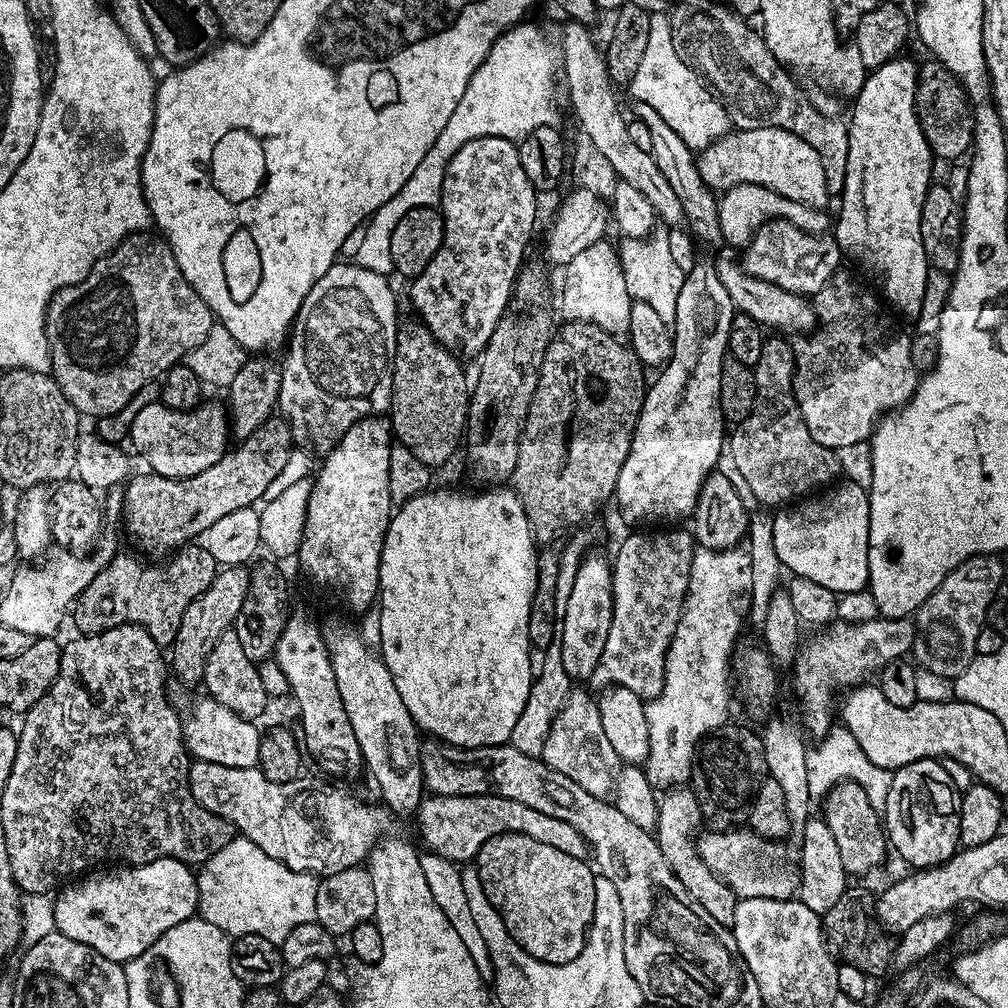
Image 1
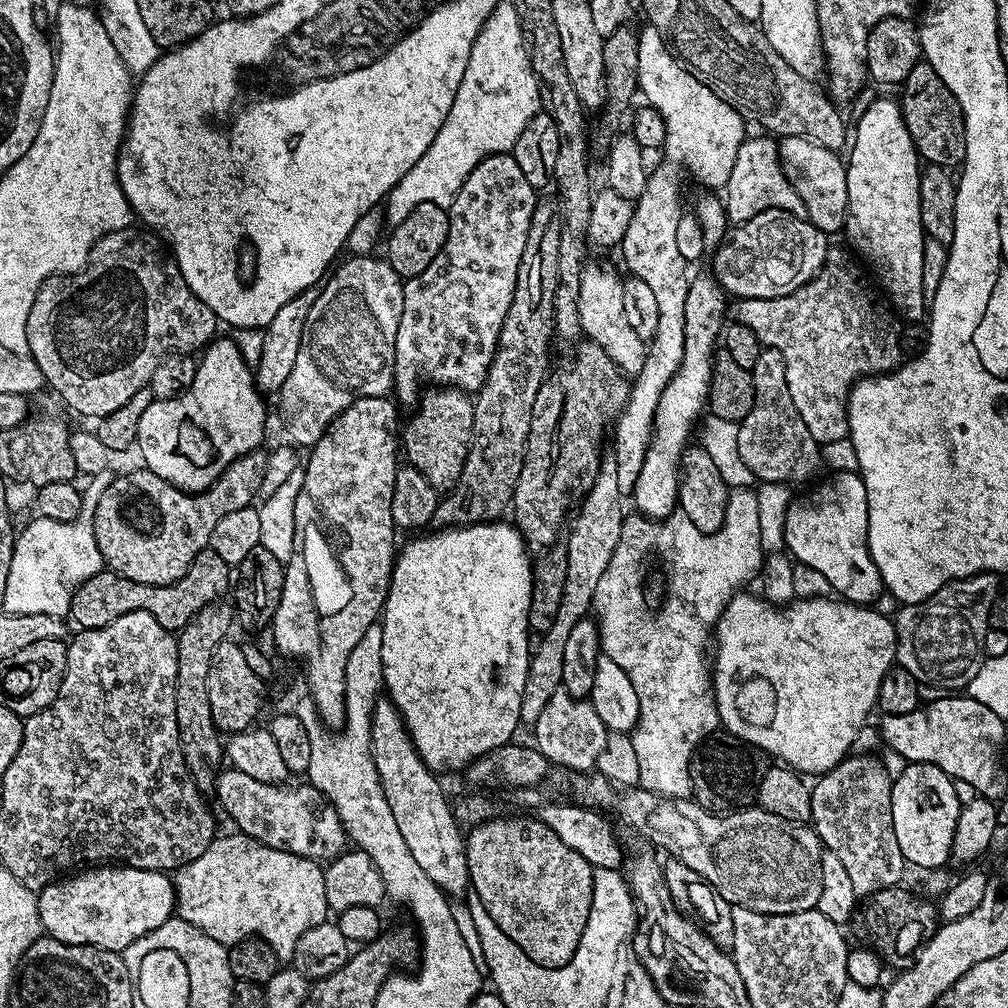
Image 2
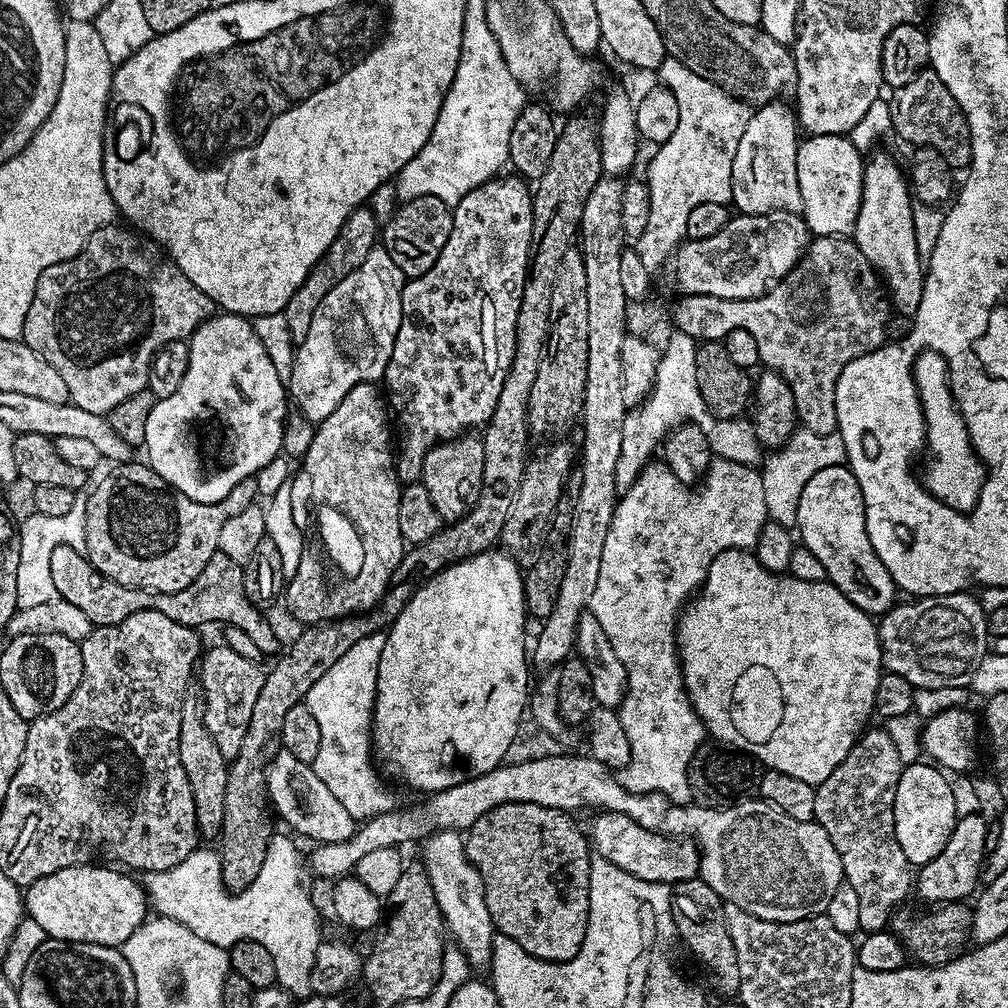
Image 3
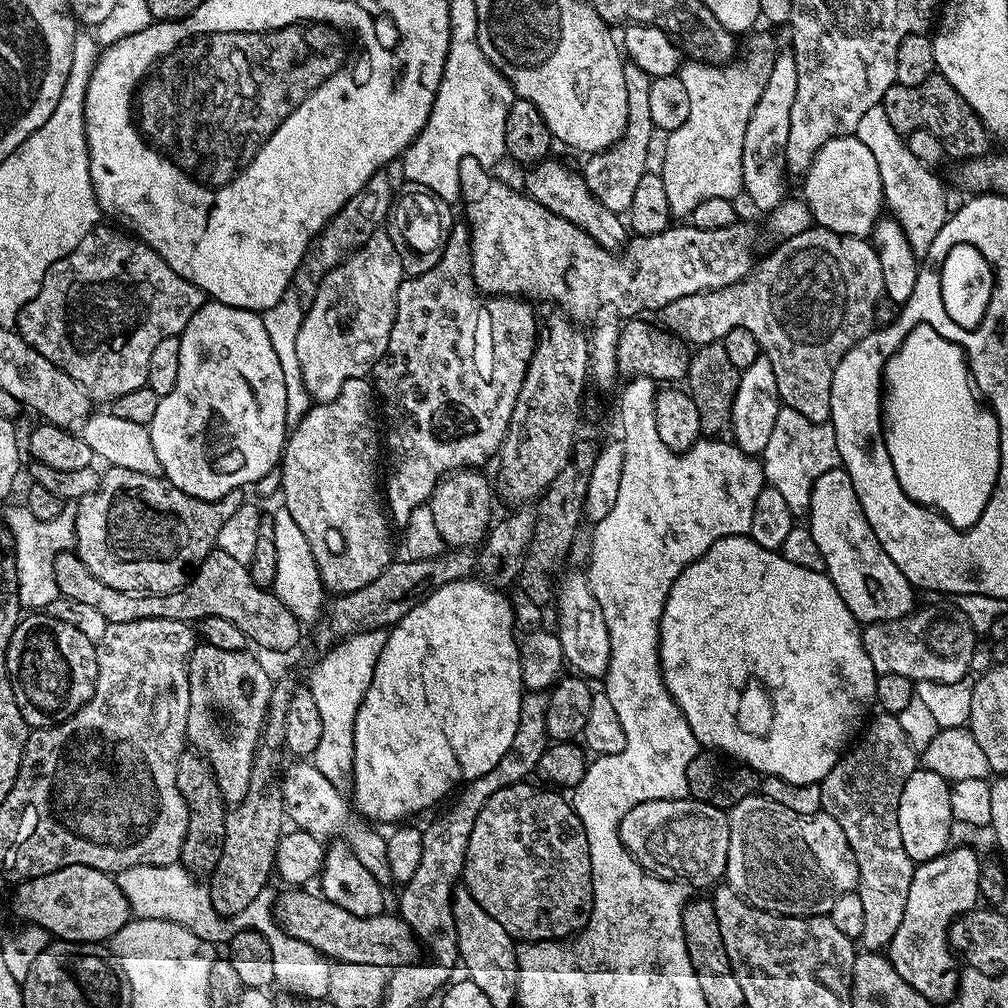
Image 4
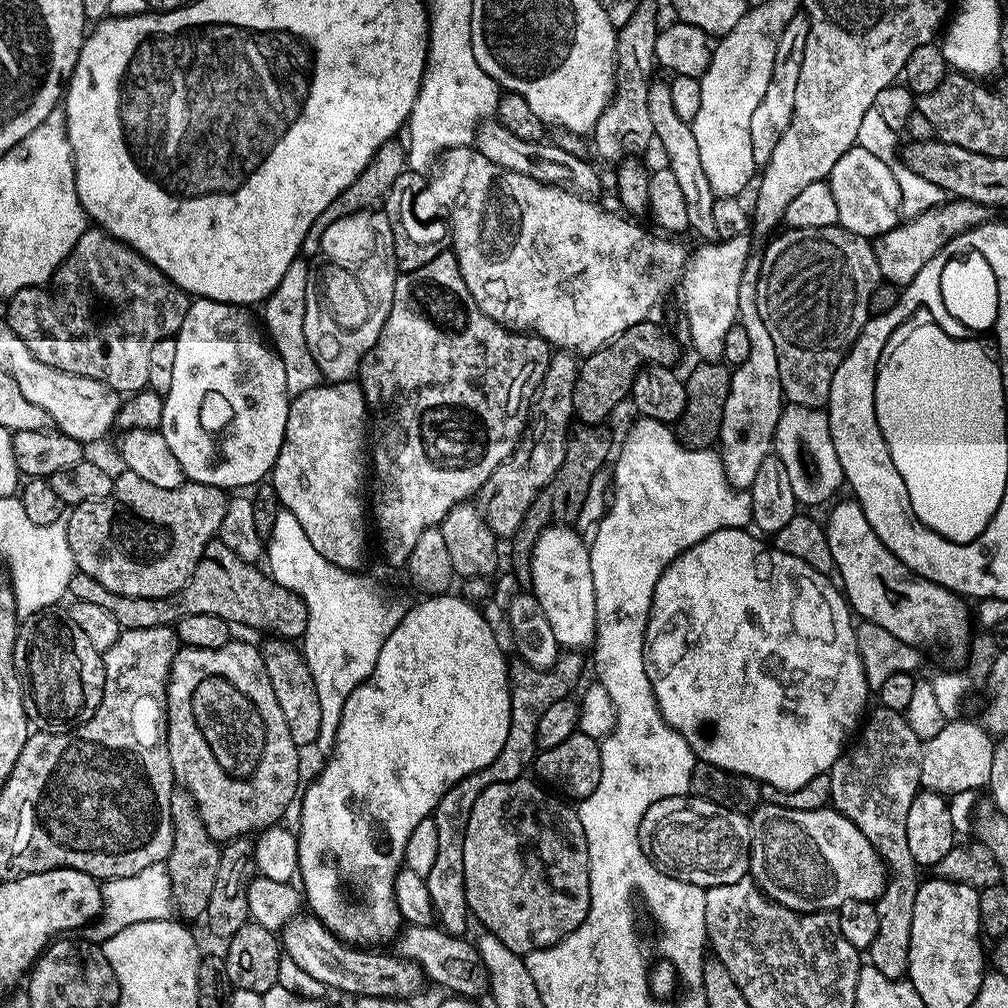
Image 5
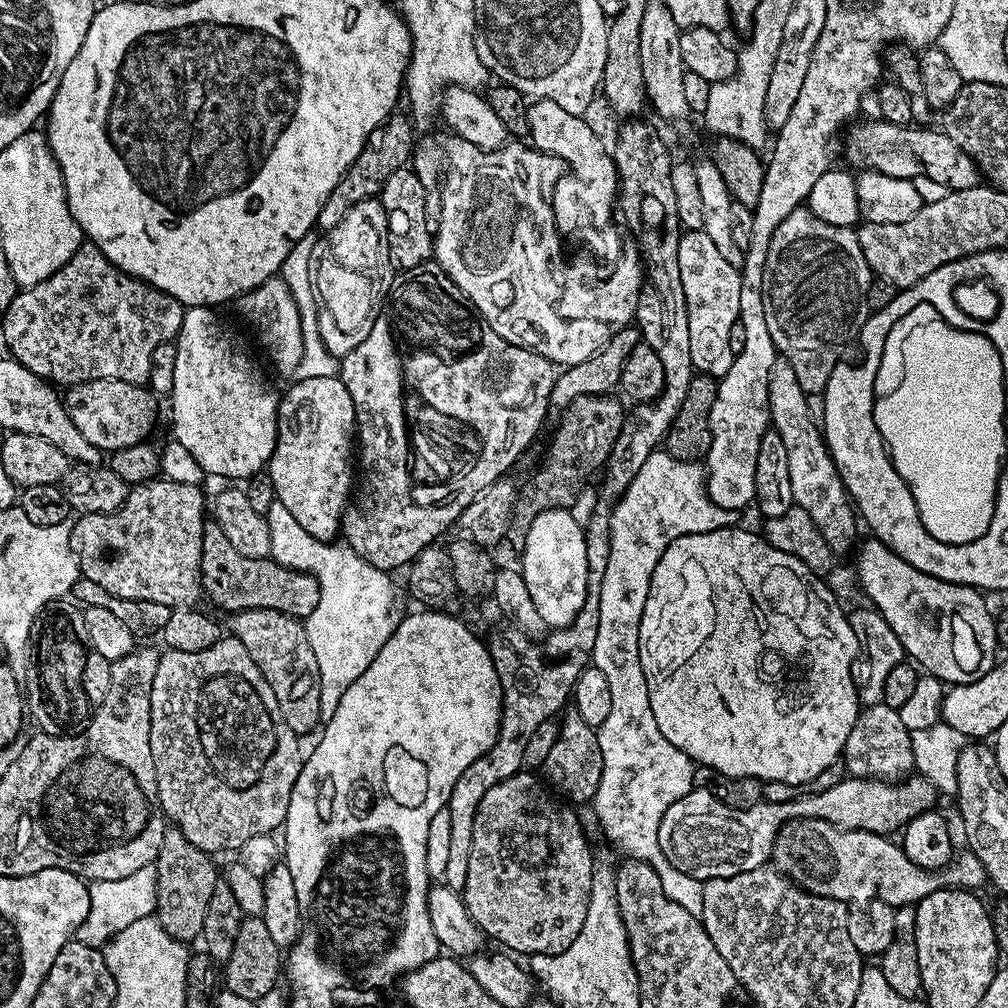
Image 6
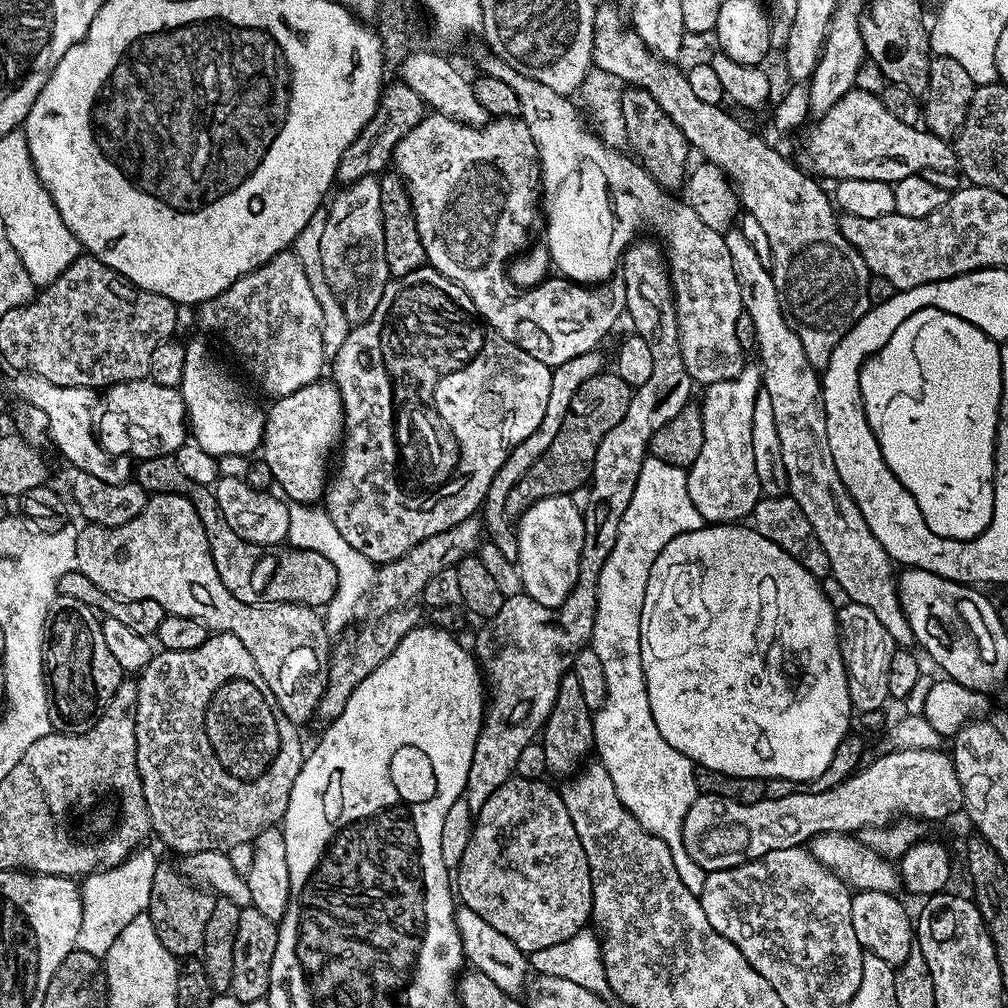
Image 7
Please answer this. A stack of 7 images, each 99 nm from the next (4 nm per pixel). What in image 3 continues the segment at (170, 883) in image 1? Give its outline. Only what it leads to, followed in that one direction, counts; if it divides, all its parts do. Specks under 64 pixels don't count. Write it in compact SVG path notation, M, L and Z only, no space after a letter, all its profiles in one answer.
M96 862L54 870L54 874L46 874L33 884L27 885L23 897L27 919L32 919L45 932L45 937L71 940L77 944L101 944L120 948L126 938L130 938L130 934L134 934L134 930L138 930L138 926L144 923L150 912L150 901L144 892L143 883L135 875L112 866L101 866Z

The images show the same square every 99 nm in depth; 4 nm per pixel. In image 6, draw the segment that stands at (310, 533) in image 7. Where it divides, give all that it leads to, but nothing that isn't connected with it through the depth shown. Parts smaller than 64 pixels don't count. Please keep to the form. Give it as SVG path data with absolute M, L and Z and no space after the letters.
M279 502L270 506L267 518L272 543L271 559L277 560L283 568L309 572L320 583L318 606L314 606L303 626L318 662L322 702L320 718L327 722L334 710L338 710L342 694L346 694L352 683L366 674L366 666L374 662L382 646L386 646L386 638L394 634L404 619L404 600L389 573L370 566L370 562L343 543L319 540L306 534L306 530L294 522L294 514L286 512Z

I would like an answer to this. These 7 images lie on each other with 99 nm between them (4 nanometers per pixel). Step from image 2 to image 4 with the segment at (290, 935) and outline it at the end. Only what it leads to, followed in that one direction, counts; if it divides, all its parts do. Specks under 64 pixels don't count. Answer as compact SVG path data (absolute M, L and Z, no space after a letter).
M179 862L162 866L130 866L115 873L114 879L118 890L122 890L128 903L128 911L133 917L142 920L169 920L181 924L186 930L213 946L219 946L220 943L223 945L232 939L233 934L246 928L262 933L270 942L270 954L274 954L275 987L285 988L290 995L305 996L308 1000L327 999L331 968L329 961L321 956L314 946L296 940L284 932L274 915L274 896L271 896L271 891L260 892L258 898L250 902L250 906L246 906L246 910L228 919L214 910L207 883L199 884L196 881L199 879Z

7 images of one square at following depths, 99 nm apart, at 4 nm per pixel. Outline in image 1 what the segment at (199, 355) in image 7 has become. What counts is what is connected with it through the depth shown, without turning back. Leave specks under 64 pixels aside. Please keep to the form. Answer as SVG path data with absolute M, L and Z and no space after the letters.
M204 402L191 412L179 412L161 403L148 405L144 410L139 411L137 418L134 419L130 440L136 443L136 448L144 455L145 462L152 467L149 469L157 476L165 476L171 480L185 480L194 474L202 474L202 470L214 466L214 462L221 460L230 448L230 443L228 444L230 416L225 405L220 404Z

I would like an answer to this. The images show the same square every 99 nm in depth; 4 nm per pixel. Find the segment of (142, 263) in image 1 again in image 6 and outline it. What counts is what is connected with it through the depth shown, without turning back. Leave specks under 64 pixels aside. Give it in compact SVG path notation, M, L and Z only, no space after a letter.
M84 242L54 274L13 295L10 306L2 314L4 344L11 359L53 385L71 386L87 380L121 380L144 386L148 384L150 358L154 350L158 350L162 343L175 341L185 311L185 305L179 304L173 296L115 268L95 244Z

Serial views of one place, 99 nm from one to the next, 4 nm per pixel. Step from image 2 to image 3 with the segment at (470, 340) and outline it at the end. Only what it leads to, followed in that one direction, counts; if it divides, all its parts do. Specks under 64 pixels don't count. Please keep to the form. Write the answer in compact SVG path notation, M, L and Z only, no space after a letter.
M501 175L499 178L486 181L482 186L470 190L470 194L466 194L466 198L462 198L455 204L452 208L450 238L446 238L446 246L442 246L442 254L438 254L438 262L434 262L434 266L430 266L430 270L426 270L426 274L411 277L402 290L402 322L398 326L394 350L383 379L383 383L388 384L386 400L394 413L395 427L396 424L400 427L401 440L399 436L398 455L395 457L394 463L396 477L402 482L416 482L421 479L420 471L424 465L424 459L433 444L439 444L442 440L450 440L454 436L467 433L469 430L475 429L472 428L475 424L477 426L487 424L490 414L494 414L494 406L498 406L498 394L502 394L502 382L506 382L506 374L514 360L518 306L522 302L522 290L528 277L528 257L532 250L532 192L529 185L519 175L511 175Z

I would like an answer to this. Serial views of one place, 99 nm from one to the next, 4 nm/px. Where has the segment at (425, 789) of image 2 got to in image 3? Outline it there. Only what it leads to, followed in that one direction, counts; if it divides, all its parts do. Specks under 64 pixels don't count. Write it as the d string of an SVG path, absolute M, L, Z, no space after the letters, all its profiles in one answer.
M437 830L423 841L422 866L434 886L434 898L444 915L447 933L454 939L455 947L467 958L473 969L487 969L492 962L492 940L497 936L490 910L486 910L486 894L482 878L470 862L466 840L459 831Z

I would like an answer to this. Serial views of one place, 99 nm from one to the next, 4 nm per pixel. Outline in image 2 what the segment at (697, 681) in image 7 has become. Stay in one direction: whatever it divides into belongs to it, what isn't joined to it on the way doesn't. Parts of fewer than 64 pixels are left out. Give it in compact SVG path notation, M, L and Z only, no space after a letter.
M744 594L733 595L729 600L728 605L716 620L714 629L714 659L710 664L710 679L723 731L729 736L737 736L742 742L753 744L769 757L777 756L780 759L777 761L781 765L793 768L794 771L807 774L812 778L819 777L841 764L844 757L853 751L852 743L859 738L860 731L863 730L872 708L874 712L877 707L878 686L882 686L882 678L886 670L890 670L896 664L896 625L889 617L887 620L882 613L875 612L877 610L875 607L850 604L843 598L812 596L808 600L797 598L790 604L777 606L768 603L759 595L756 595L757 597L740 595Z

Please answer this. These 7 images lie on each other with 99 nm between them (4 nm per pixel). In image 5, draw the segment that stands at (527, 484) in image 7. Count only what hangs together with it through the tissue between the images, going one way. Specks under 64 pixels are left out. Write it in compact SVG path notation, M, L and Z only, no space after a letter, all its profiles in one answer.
M587 422L573 427L568 437L566 458L562 458L562 466L550 478L550 482L534 498L530 510L526 510L526 518L522 518L522 526L510 538L512 544L512 572L520 586L531 585L532 551L542 534L551 524L571 525L578 518L578 510L582 510L582 502L586 502L586 493L590 490L590 482L594 482L594 474L605 467L608 460L608 436L603 427Z

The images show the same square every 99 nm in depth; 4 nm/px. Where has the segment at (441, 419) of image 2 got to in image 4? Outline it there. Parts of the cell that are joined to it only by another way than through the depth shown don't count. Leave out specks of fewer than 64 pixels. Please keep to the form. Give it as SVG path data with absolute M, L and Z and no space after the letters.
M476 468L456 469L437 482L436 489L432 491L432 499L426 505L430 514L434 514L434 523L438 525L438 531L449 549L475 549L488 535L489 527L493 523L494 488L493 485L492 488L488 485L487 478L480 472L483 471Z

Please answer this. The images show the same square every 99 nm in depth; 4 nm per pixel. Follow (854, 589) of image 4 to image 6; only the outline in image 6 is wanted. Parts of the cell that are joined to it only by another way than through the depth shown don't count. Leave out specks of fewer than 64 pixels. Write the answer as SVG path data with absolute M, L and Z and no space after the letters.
M868 538L868 541L866 541L864 545L862 544L863 543L859 545L859 548L861 547L860 553L858 553L859 548L855 553L855 556L857 555L856 576L860 579L860 584L864 587L865 594L868 595L867 603L880 613L880 617L883 618L884 621L890 626L890 630L894 630L894 634L898 638L898 642L902 642L905 653L907 653L909 657L913 656L911 659L915 661L915 663L919 665L925 673L936 676L937 679L943 681L943 683L948 686L953 684L969 684L978 678L982 678L982 674L986 674L989 670L991 670L991 668L993 668L993 666L995 666L995 664L998 663L998 655L996 656L998 645L996 642L996 621L994 619L994 612L993 609L988 609L987 602L980 597L983 595L981 595L977 589L967 588L965 584L955 584L954 582L946 582L945 580L934 578L930 574L907 564L901 556L894 554L891 550L889 550L889 548L886 547L885 544L875 538Z

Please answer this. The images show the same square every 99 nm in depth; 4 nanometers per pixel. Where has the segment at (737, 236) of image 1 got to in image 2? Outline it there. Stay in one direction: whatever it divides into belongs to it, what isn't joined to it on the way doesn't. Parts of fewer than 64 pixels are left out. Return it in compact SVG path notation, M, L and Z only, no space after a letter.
M749 135L745 139L744 145L738 150L738 158L734 158L734 170L730 170L728 185L722 189L722 199L724 208L728 211L729 221L733 225L744 224L750 218L775 208L794 214L794 218L807 220L806 206L802 206L798 190L790 186L780 165L780 149L777 141L771 135L760 135L764 136Z

